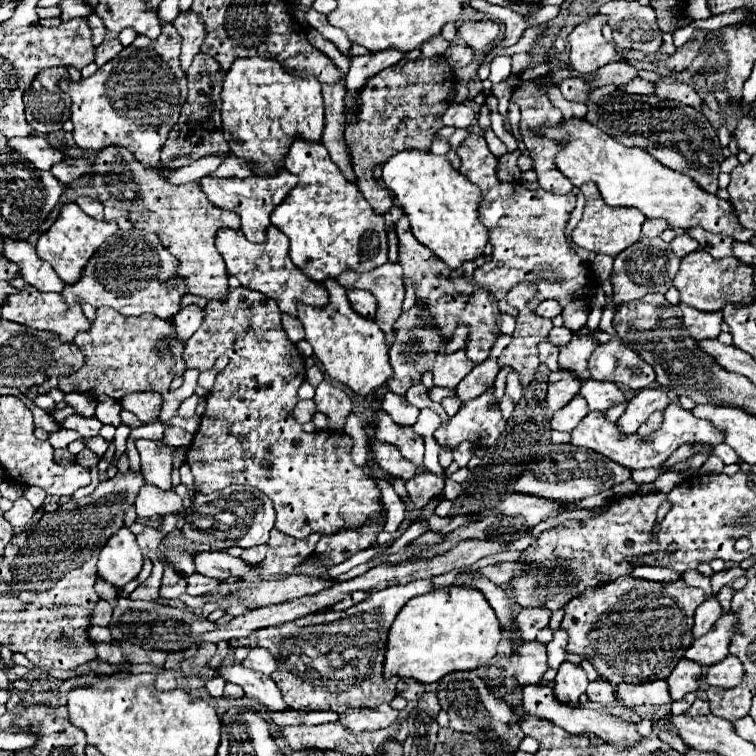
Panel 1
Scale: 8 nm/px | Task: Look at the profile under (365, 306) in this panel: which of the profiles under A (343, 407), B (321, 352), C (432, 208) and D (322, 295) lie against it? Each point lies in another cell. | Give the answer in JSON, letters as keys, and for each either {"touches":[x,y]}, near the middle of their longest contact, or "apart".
{"A":"apart","B":{"touches":[354,309]},"C":"apart","D":"apart"}

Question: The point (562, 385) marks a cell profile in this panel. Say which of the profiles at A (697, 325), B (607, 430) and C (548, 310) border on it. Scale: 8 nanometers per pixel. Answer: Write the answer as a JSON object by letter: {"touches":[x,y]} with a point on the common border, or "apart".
{"A":"apart","B":"apart","C":"apart"}

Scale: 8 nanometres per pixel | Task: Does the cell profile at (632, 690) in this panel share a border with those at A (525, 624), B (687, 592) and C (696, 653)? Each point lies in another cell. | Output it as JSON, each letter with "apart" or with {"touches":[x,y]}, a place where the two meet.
{"A":"apart","B":{"touches":[641,683]},"C":"apart"}

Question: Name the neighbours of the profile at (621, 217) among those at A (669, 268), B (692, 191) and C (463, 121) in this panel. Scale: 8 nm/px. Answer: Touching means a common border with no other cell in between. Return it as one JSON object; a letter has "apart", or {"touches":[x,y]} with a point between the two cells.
{"A":{"touches":[628,246]},"B":{"touches":[611,205]},"C":"apart"}

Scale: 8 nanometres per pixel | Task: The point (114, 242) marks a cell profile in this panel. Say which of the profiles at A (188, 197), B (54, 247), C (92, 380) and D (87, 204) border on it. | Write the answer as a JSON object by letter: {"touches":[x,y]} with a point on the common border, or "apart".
{"A":{"touches":[160,244]},"B":{"touches":[91,257]},"C":{"touches":[133,316]},"D":"apart"}

